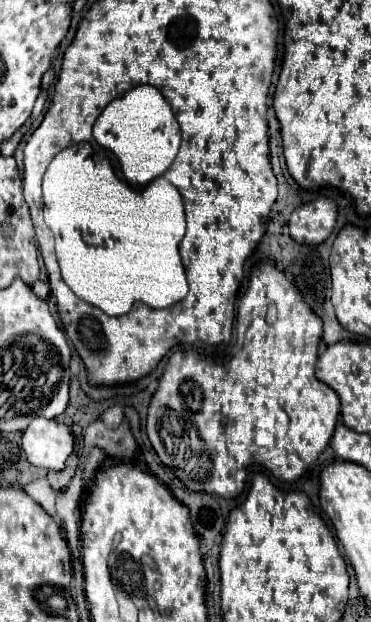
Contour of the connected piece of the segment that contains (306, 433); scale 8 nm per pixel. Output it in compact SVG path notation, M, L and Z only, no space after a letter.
M267 259L251 269L249 289L239 301L237 341L221 371L201 361L193 349L173 351L167 359L159 387L149 403L147 435L163 465L167 465L189 489L237 497L243 491L247 469L255 463L267 467L281 481L299 479L329 443L339 421L339 397L315 377L317 347L323 321L311 313L293 279Z

